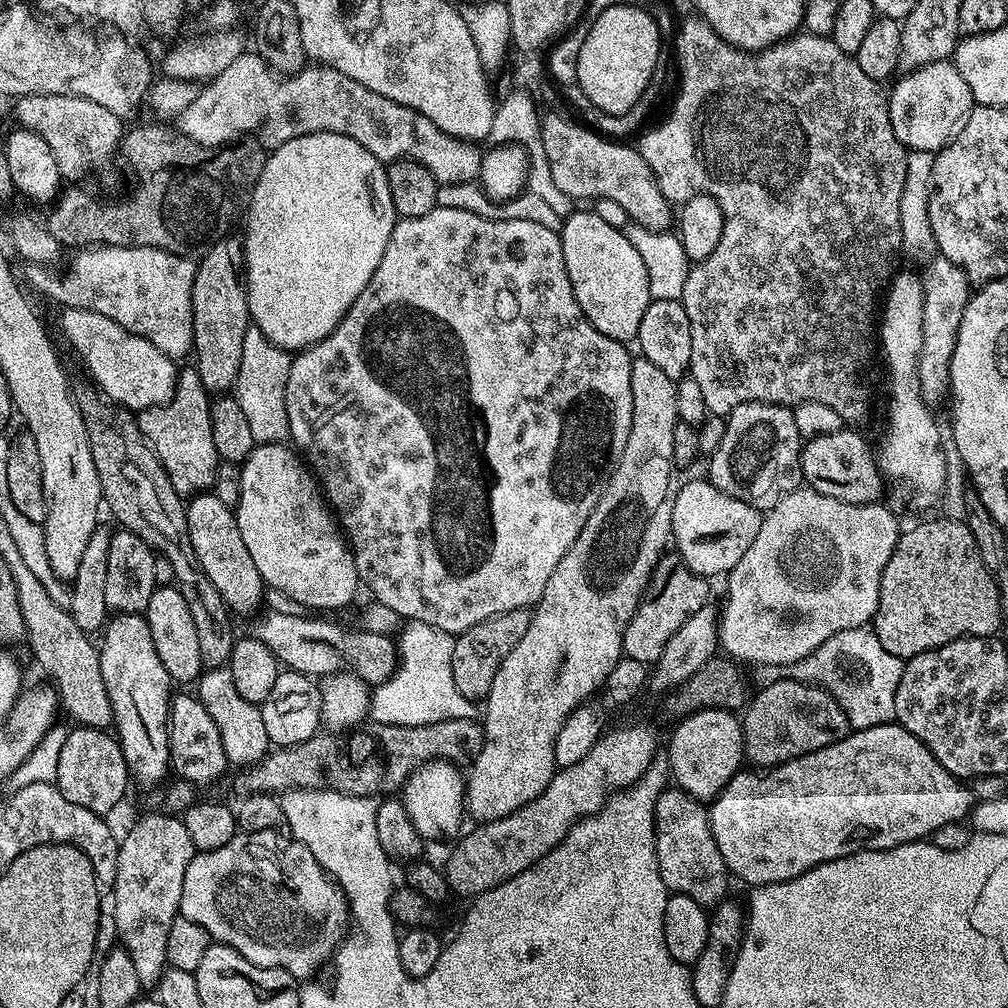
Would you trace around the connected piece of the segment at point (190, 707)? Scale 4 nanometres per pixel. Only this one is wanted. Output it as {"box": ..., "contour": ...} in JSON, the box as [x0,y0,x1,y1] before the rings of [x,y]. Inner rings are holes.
{"box":[168,691,230,786],"contour":[[[177,691],[172,697],[172,709],[168,712],[168,750],[170,768],[179,779],[187,780],[193,786],[212,784],[224,771],[230,768],[226,750],[222,750],[222,734],[210,718],[210,710],[202,706],[199,695]]]}

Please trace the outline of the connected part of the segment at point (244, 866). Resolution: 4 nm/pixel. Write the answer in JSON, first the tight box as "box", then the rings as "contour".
{"box":[180,832,350,982],"contour":[[[278,832],[237,834],[226,846],[193,856],[182,882],[180,915],[198,922],[215,943],[238,950],[242,958],[263,968],[286,970],[300,982],[315,977],[312,975],[335,957],[350,928],[348,897],[340,885],[306,846]]]}

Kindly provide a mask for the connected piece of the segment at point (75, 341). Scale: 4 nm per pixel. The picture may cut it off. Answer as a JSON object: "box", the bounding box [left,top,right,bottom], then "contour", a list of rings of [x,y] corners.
{"box":[60,308,178,414],"contour":[[[64,308],[60,316],[60,332],[64,340],[84,359],[87,379],[102,393],[103,399],[131,408],[139,414],[143,408],[168,404],[176,389],[178,364],[162,350],[150,346],[146,338],[126,331],[118,322],[85,308]]]}

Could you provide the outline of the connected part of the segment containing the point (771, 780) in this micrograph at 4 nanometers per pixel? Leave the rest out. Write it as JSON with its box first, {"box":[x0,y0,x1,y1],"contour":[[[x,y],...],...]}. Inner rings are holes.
{"box":[710,722,974,886],"contour":[[[898,722],[870,726],[869,728],[857,728],[849,731],[846,738],[822,746],[822,750],[814,750],[810,754],[799,756],[785,764],[778,764],[775,768],[748,771],[752,772],[747,772],[747,770],[737,772],[736,777],[720,791],[719,796],[711,801],[710,815],[714,842],[718,842],[718,850],[722,850],[722,858],[726,862],[729,873],[733,877],[737,876],[738,879],[752,884],[751,886],[786,882],[790,878],[798,878],[802,874],[806,874],[806,870],[810,870],[822,862],[830,862],[834,858],[842,858],[855,852],[886,850],[894,846],[909,844],[915,840],[923,840],[931,837],[932,832],[938,830],[938,826],[967,821],[971,817],[974,807],[971,787],[962,782],[961,777],[951,776],[938,762],[938,758],[934,758],[932,751],[918,738],[914,738],[914,734],[907,732]]]}

